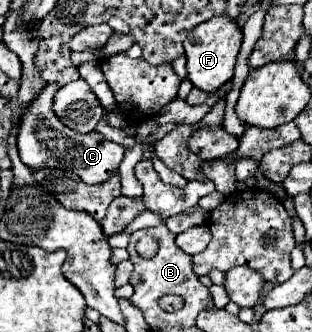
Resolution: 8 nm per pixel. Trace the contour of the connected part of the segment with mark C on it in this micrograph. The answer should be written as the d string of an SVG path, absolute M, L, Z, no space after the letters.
M48 82L40 94L36 96L36 100L32 100L28 104L28 108L22 114L22 120L18 124L18 136L16 136L16 146L18 146L18 154L20 160L28 166L28 168L62 168L62 170L74 170L86 184L100 184L106 182L108 176L118 168L122 156L124 156L124 148L120 144L114 144L110 140L106 140L102 134L98 132L90 132L90 134L80 134L74 132L70 128L66 128L54 114L52 110L52 102L56 92L60 90L60 84Z

